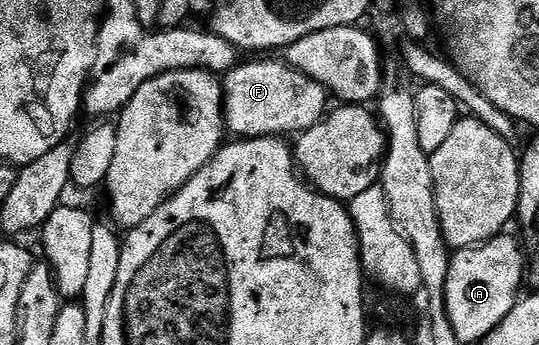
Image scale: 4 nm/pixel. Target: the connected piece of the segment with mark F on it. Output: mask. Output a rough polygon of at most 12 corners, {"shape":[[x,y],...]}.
{"shape":[[283,60],[223,75],[226,130],[299,135],[329,109],[324,86]]}

